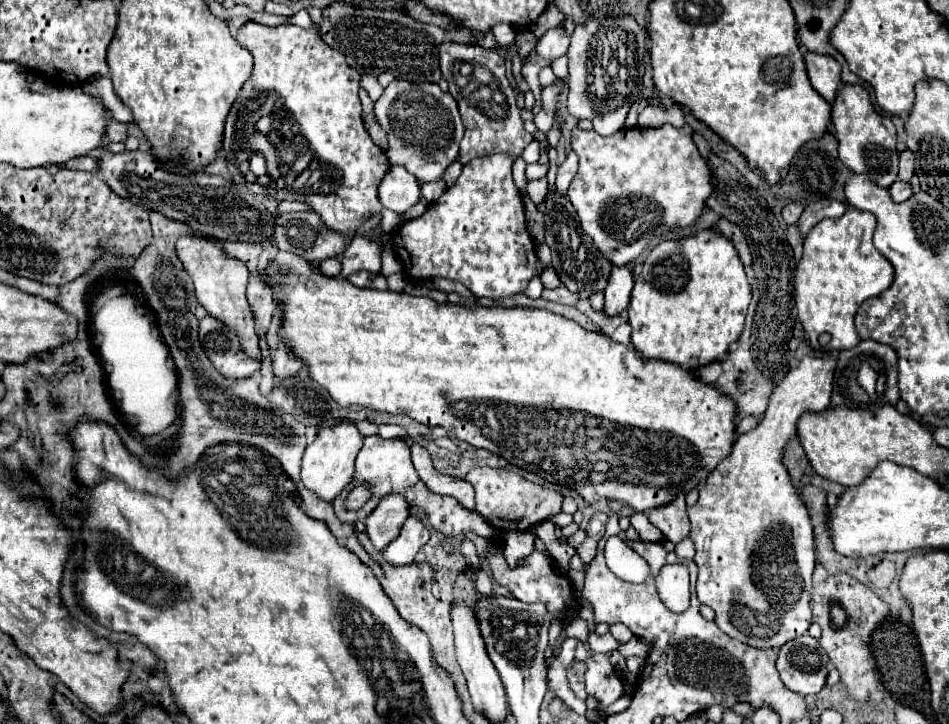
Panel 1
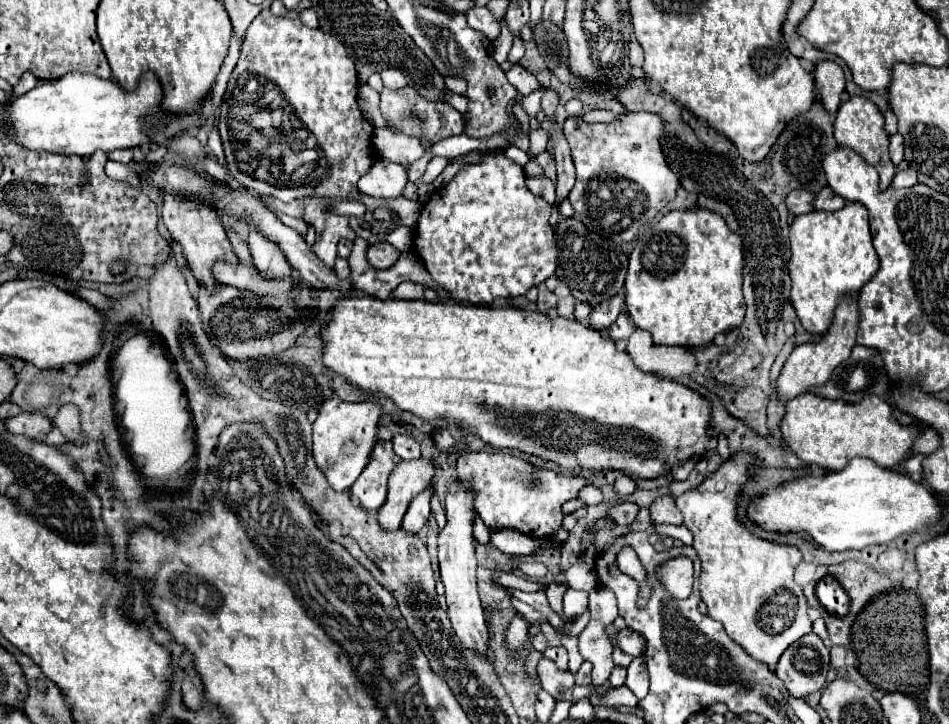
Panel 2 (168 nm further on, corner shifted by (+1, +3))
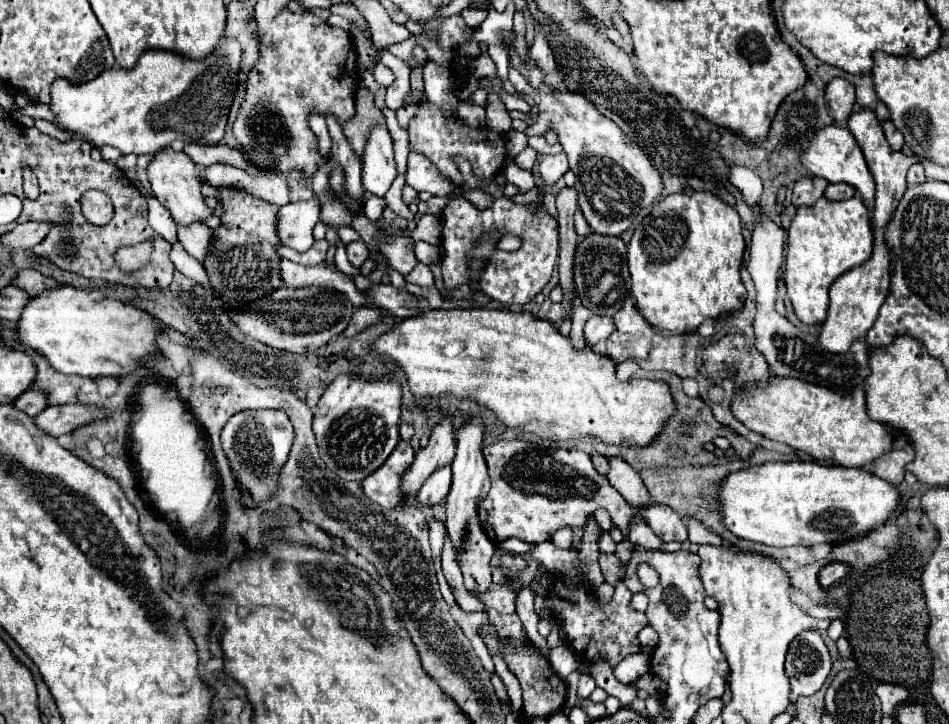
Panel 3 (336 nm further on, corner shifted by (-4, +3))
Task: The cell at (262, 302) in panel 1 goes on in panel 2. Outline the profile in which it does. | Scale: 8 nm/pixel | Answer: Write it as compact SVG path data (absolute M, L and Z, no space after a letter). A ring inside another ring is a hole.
M251 224L247 242L251 248L253 262L257 264L257 268L261 268L261 272L265 272L265 276L289 276L293 272L293 266L287 262L283 250Z

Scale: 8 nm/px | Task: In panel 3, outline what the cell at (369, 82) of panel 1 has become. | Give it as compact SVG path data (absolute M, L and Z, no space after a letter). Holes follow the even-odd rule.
M378 62L378 66L374 68L374 72L372 72L372 74L374 74L376 82L378 82L378 84L382 84L382 86L386 86L386 88L394 82L394 72L392 72L390 68L386 68L384 64L380 64L380 62Z

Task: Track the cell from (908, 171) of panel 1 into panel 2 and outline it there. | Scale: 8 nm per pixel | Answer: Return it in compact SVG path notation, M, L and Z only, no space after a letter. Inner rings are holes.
M901 134L889 136L889 154L891 154L893 164L899 164L903 160L903 136Z

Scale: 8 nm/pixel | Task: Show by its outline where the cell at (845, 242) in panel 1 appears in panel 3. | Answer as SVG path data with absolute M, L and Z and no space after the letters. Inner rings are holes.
M820 198L814 206L800 206L788 228L786 288L802 324L822 324L828 314L828 288L844 272L862 266L874 250L870 212L860 198L830 202Z

